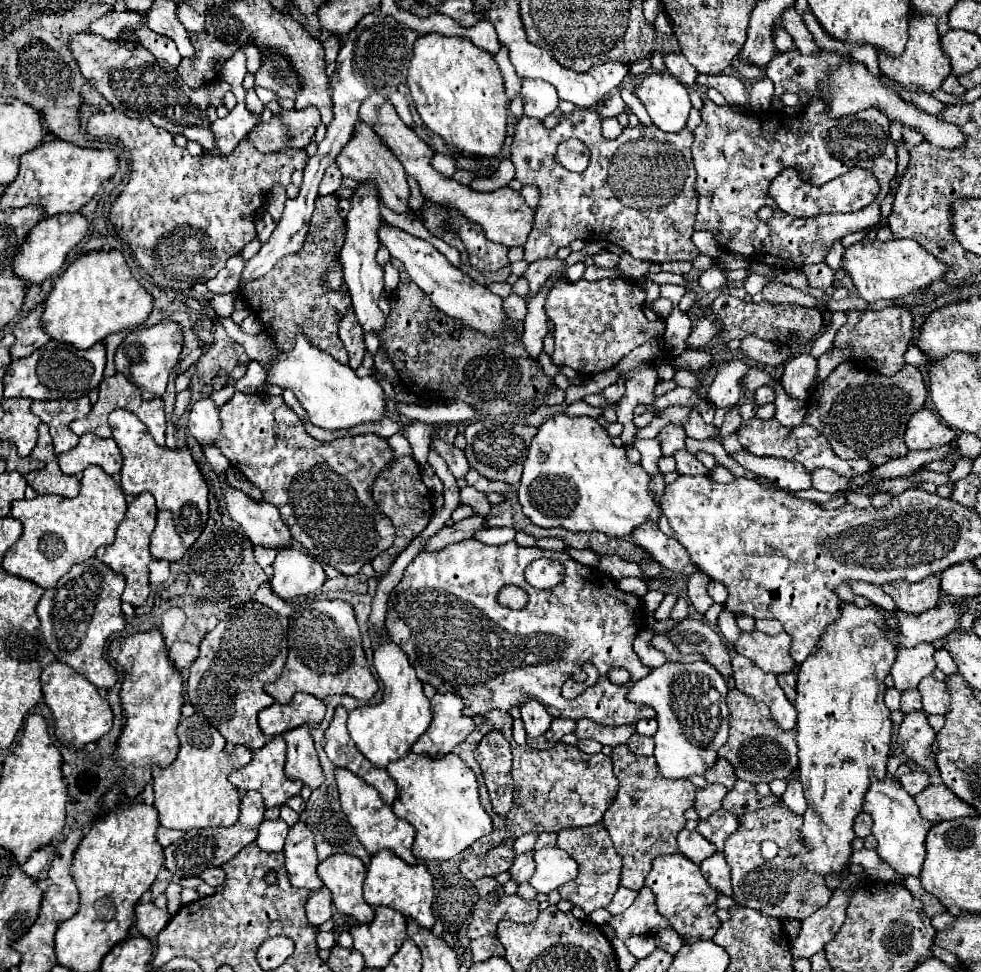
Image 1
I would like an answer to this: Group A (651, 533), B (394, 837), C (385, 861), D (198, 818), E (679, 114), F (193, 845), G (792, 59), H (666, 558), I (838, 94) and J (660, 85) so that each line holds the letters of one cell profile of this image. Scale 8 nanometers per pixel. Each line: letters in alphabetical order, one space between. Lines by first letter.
A H
B
C
D
E J
F
G I

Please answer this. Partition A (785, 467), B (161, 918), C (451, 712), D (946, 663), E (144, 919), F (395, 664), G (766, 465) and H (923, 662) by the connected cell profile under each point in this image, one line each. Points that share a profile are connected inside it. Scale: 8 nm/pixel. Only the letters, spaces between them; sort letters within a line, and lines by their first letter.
A G
B E
C
D
F
H

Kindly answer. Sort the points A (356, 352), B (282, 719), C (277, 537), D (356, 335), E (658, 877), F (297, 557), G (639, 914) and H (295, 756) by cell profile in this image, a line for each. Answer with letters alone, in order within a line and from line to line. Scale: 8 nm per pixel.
A D
B
C
E
F
G
H

